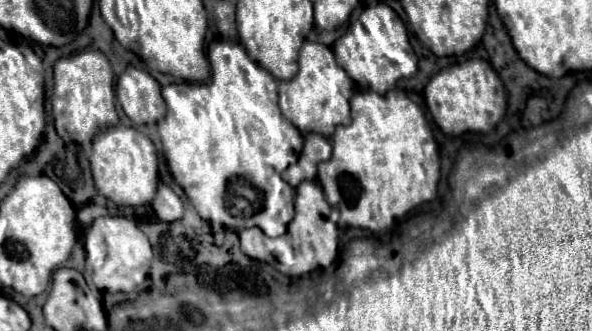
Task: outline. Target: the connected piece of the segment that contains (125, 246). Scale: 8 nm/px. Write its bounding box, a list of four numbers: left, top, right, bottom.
[93,217,153,293]

